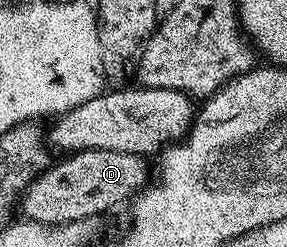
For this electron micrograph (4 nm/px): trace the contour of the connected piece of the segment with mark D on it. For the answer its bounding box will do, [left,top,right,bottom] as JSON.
[20,149,152,225]

